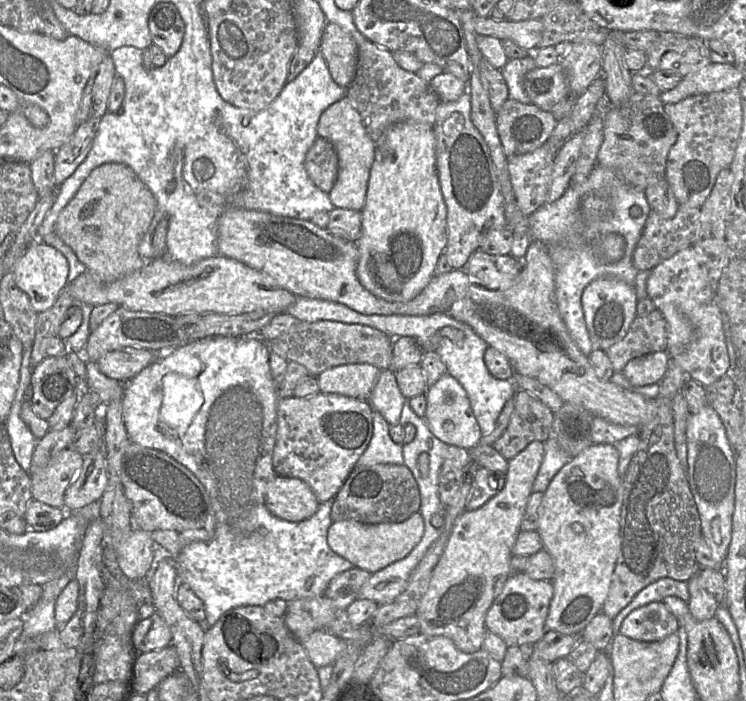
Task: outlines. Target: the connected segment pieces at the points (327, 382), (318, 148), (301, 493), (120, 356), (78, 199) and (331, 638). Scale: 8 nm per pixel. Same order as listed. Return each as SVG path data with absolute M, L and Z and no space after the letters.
M347 364L329 368L317 376L320 392L367 400L381 370L370 364Z
M318 136L305 156L304 167L312 182L329 194L338 175L338 156L331 142Z
M277 475L267 486L265 505L279 519L301 522L312 517L320 503L303 480Z
M125 347L106 353L96 365L107 377L126 383L149 366L157 356L151 350Z
M107 163L91 171L75 196L60 212L55 231L90 273L99 281L110 283L140 270L146 264L139 254L138 247L152 222L156 206L153 193L129 166Z
M316 630L301 642L316 668L333 665L346 648L344 640L327 630Z

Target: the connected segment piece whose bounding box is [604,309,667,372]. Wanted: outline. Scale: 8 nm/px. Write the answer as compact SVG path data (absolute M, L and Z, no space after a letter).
M655 309L647 316L637 315L626 335L604 351L611 361L613 371L620 372L630 360L650 353L666 351L666 349L667 322L663 314L658 309Z

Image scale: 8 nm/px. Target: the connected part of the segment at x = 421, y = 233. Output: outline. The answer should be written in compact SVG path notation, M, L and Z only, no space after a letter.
M402 122L388 127L382 133L375 142L375 157L361 215L362 231L355 242L359 253L357 277L360 283L372 294L386 301L412 300L435 275L435 266L447 241L447 213L436 169L433 126Z

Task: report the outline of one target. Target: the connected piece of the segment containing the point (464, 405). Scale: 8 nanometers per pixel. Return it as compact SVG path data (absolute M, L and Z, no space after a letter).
M443 374L437 382L429 386L425 392L425 421L431 432L447 445L458 446L467 450L473 449L481 439L481 430L473 414L470 400L465 389L450 374Z

